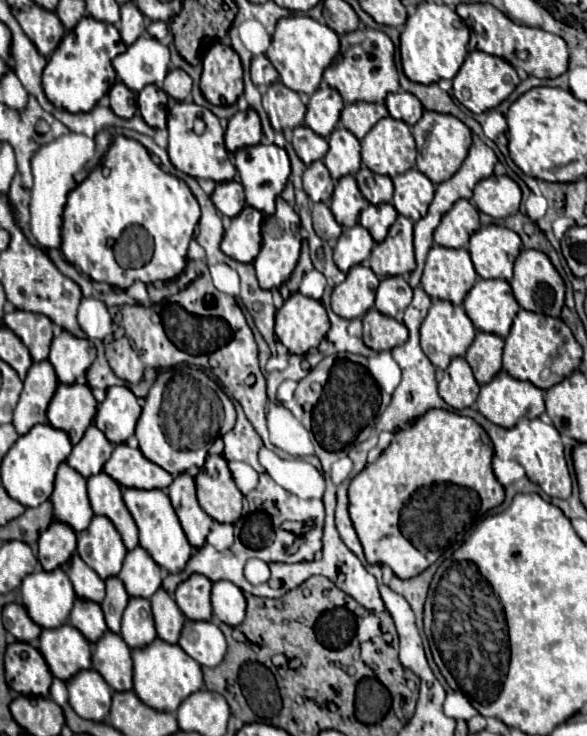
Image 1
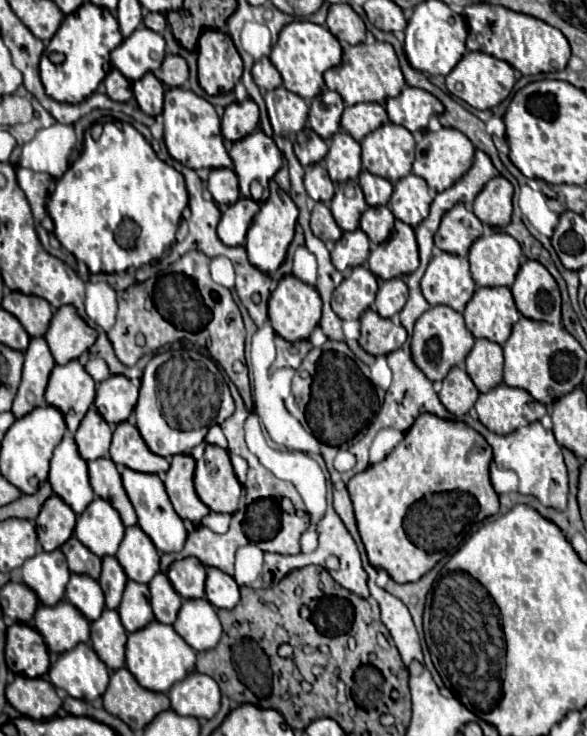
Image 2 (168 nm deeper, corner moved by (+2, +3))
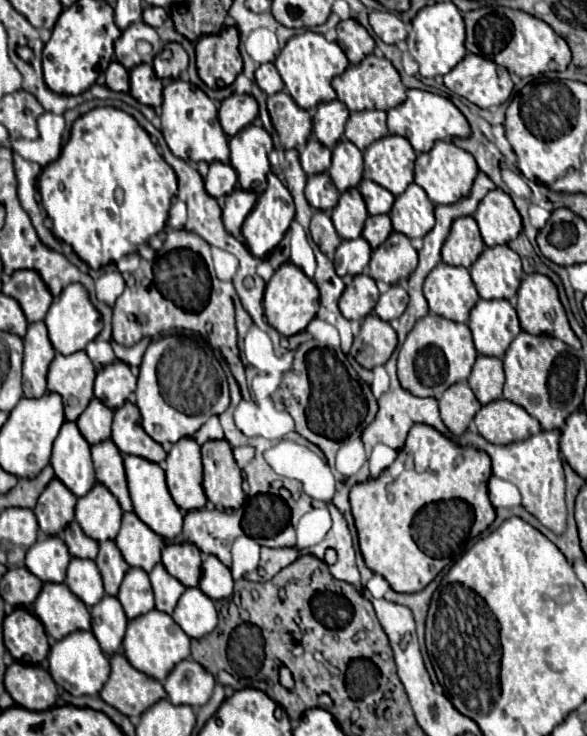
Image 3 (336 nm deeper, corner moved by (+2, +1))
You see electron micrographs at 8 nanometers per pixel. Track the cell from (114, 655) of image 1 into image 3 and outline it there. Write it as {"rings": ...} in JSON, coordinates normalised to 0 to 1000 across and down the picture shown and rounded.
{"rings":[[[177,808],[170,819],[153,825],[157,836],[157,860],[167,868],[174,885],[191,893],[204,885],[215,857],[215,836],[204,825],[204,817],[198,811]]]}

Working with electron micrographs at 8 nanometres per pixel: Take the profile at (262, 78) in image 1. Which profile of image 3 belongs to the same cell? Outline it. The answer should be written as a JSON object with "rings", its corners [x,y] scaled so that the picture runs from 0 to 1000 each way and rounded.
{"rings":[[[450,86],[450,88],[443,88],[433,102],[436,102],[440,118],[443,118],[450,126],[463,129],[463,126],[484,124],[484,110],[480,110],[477,99],[470,96],[467,86]]]}

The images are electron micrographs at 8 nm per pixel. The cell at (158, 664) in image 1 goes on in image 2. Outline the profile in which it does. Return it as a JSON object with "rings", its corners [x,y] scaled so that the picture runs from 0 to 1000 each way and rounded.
{"rings":[[[256,844],[249,852],[218,863],[215,871],[215,906],[235,928],[256,939],[283,942],[300,925],[310,925],[334,904],[334,885],[296,857],[293,849]]]}

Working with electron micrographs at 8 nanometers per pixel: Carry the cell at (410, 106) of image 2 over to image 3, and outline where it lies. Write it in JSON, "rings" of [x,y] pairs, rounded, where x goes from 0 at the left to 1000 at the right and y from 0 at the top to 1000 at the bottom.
{"rings":[[[695,121],[695,135],[668,148],[661,148],[661,175],[668,183],[685,183],[692,186],[705,205],[733,205],[736,197],[746,189],[770,192],[773,186],[797,186],[801,173],[794,159],[770,143],[767,135],[733,126],[733,124],[716,124],[716,121]]]}

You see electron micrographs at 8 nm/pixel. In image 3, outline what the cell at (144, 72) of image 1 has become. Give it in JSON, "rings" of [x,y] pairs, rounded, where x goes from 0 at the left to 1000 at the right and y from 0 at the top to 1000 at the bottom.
{"rings":[[[242,29],[225,31],[208,50],[194,58],[198,83],[208,86],[218,96],[240,86],[259,88],[262,79],[276,69],[276,56],[266,39],[252,37]]]}

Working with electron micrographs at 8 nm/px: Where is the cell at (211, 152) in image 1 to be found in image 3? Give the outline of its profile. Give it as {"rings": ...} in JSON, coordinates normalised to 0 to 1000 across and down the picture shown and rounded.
{"rings":[[[296,107],[279,118],[279,140],[276,140],[276,183],[283,189],[290,205],[313,219],[388,219],[388,189],[375,173],[371,151],[361,135],[341,121],[330,121],[320,110]]]}

